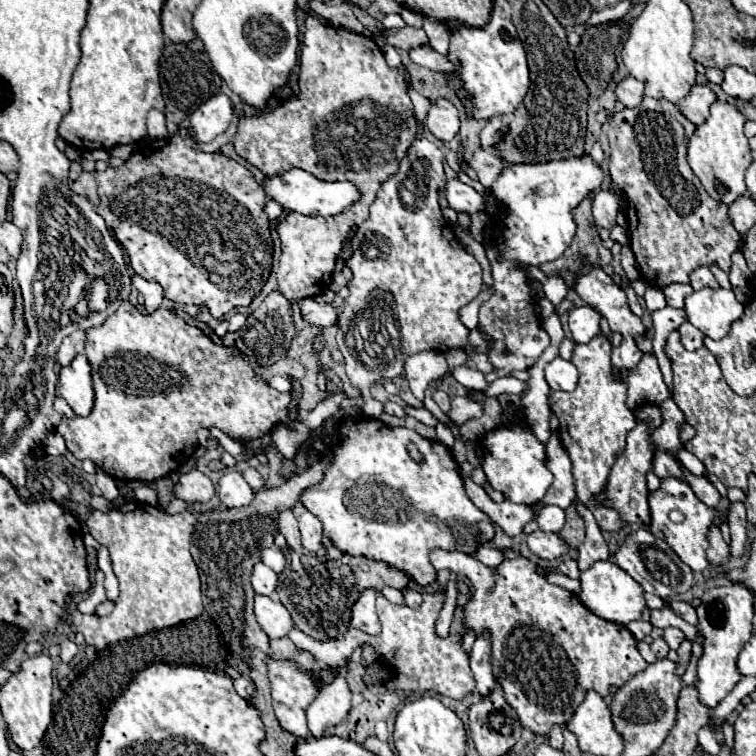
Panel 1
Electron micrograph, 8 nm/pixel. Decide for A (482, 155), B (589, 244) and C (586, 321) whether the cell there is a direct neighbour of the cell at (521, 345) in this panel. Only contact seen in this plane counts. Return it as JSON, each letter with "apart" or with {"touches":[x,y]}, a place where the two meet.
{"A":{"touches":[498,176]},"B":{"touches":[572,237]},"C":"apart"}

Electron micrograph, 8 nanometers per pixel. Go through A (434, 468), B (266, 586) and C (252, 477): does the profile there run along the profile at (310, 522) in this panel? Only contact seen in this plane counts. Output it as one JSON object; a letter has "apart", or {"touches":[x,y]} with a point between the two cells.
{"A":{"touches":[317,517]},"B":"apart","C":"apart"}

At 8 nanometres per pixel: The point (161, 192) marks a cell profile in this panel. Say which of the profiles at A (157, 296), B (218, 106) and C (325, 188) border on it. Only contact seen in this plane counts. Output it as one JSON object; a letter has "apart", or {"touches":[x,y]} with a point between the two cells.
{"A":{"touches":[152,281]},"B":{"touches":[193,135]},"C":{"touches":[265,192]}}

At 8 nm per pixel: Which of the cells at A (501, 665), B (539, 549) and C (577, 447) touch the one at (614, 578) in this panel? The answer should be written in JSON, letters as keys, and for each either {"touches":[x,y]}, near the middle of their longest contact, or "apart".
{"A":{"touches":[598,614]},"B":"apart","C":"apart"}

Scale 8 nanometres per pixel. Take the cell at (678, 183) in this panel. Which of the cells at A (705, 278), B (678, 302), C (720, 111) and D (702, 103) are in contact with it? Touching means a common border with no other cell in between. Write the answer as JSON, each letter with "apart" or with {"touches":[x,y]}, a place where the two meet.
{"A":{"touches":[694,270]},"B":{"touches":[675,282]},"C":{"touches":[697,176]},"D":{"touches":[684,115]}}

